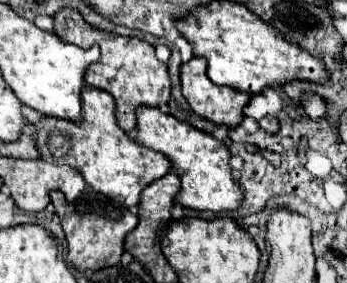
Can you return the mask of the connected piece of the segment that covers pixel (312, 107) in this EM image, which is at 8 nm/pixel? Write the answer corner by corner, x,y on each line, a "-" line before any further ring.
307,94
305,96
305,114
311,118
311,120
319,120
319,118
325,118
325,102
317,96
317,94

